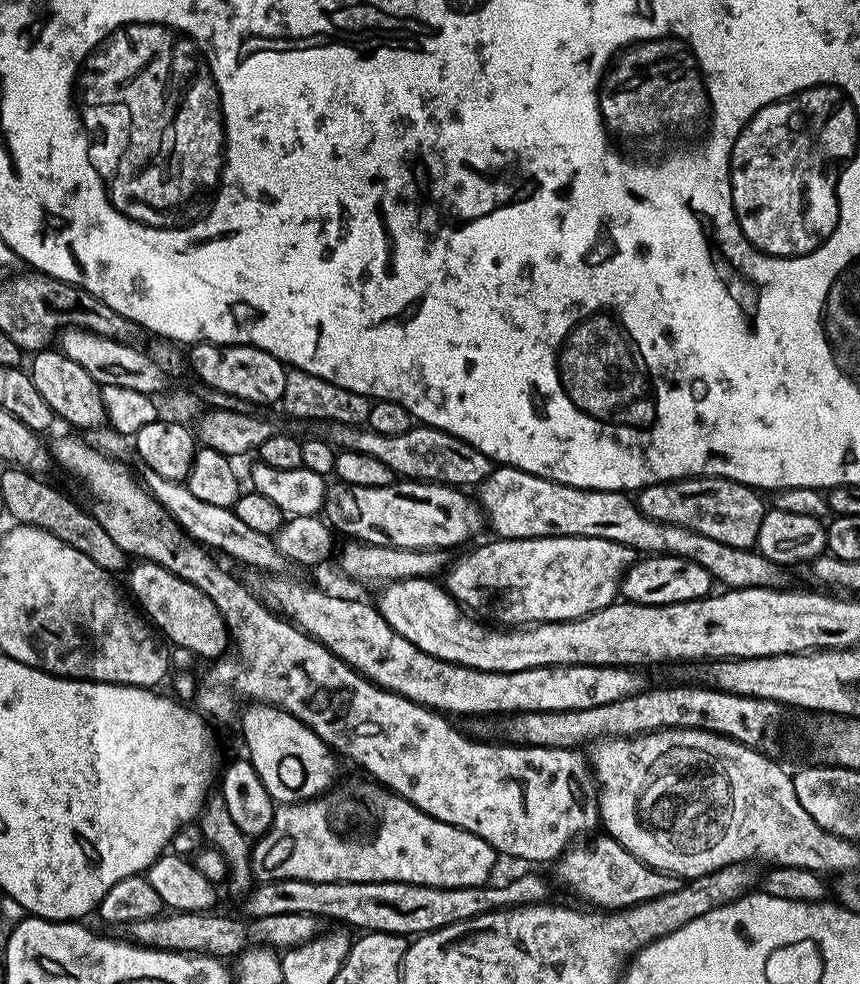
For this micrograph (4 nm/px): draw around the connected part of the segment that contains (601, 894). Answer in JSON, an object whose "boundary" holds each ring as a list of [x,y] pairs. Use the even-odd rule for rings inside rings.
{"boundary":[[[600,834],[597,840],[585,839],[583,842],[573,843],[564,849],[564,853],[555,861],[556,876],[573,892],[576,896],[581,896],[584,900],[589,900],[589,905],[600,910],[619,910],[631,908],[634,904],[641,904],[647,900],[653,900],[666,894],[674,894],[678,890],[682,880],[679,876],[673,876],[670,872],[660,872],[656,868],[651,868],[649,864],[644,864],[630,850],[626,850],[618,841],[612,839],[607,834]]]}

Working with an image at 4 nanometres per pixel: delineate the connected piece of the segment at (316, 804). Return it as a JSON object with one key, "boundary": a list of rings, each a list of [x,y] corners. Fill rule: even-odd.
{"boundary":[[[375,783],[333,787],[314,800],[281,804],[272,825],[251,845],[252,875],[257,881],[301,880],[302,882],[406,882],[435,888],[482,888],[496,868],[498,853],[478,834],[438,822],[408,800]]]}

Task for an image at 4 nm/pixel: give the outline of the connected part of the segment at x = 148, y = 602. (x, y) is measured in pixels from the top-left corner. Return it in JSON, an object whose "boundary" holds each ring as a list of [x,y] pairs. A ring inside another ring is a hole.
{"boundary":[[[148,560],[133,564],[136,565],[133,568],[131,565],[126,572],[129,588],[127,591],[130,596],[132,591],[131,599],[138,605],[139,611],[159,629],[162,636],[164,631],[165,641],[173,640],[175,647],[185,648],[196,658],[205,656],[208,662],[225,655],[230,644],[228,628],[224,625],[224,618],[218,606],[214,606],[214,602],[210,602],[210,598],[206,598],[206,594],[202,594],[198,586],[178,578],[178,574],[162,566],[151,564]]]}

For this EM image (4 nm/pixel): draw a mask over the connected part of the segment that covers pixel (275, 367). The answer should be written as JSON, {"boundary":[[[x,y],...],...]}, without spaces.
{"boundary":[[[198,343],[187,349],[188,360],[201,385],[242,398],[253,406],[283,401],[286,390],[286,365],[266,350],[241,344]]]}

